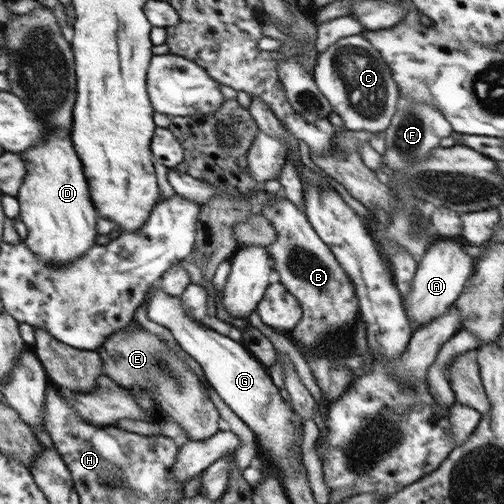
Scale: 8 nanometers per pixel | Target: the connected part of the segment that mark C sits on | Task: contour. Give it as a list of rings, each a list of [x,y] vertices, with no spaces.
[[[364,35],[340,36],[332,46],[319,53],[313,79],[320,92],[331,104],[333,112],[336,112],[344,121],[347,130],[378,133],[389,127],[391,118],[397,109],[397,100],[400,97],[399,86],[393,79],[392,71],[380,52],[372,46],[372,43]]]

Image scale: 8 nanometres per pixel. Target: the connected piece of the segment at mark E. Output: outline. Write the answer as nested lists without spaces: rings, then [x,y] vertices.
[[[129,326],[121,328],[110,335],[105,343],[96,352],[102,356],[102,373],[109,376],[124,389],[140,388],[155,400],[164,411],[172,417],[173,422],[179,424],[189,440],[204,440],[214,437],[218,433],[219,412],[210,400],[210,394],[206,384],[198,378],[198,374],[192,372],[189,366],[179,360],[178,356],[168,349],[156,335],[150,333],[142,326],[135,331],[127,331]]]

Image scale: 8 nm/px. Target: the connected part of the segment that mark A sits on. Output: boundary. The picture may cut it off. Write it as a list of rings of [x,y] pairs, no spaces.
[[[440,238],[434,241],[417,263],[411,278],[410,290],[403,298],[403,307],[411,326],[424,327],[436,316],[442,316],[454,306],[453,302],[462,294],[475,270],[475,260],[464,251],[468,245],[460,238]]]

